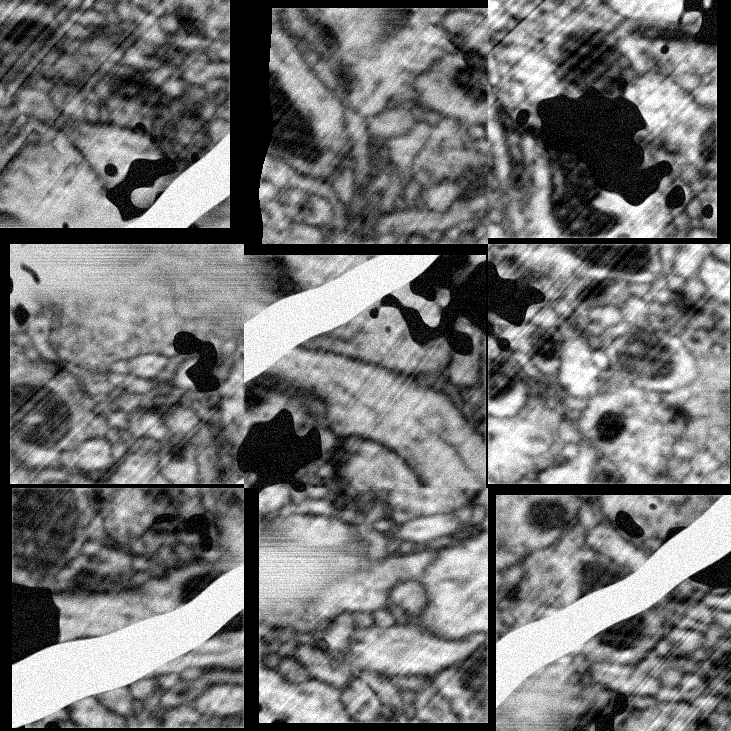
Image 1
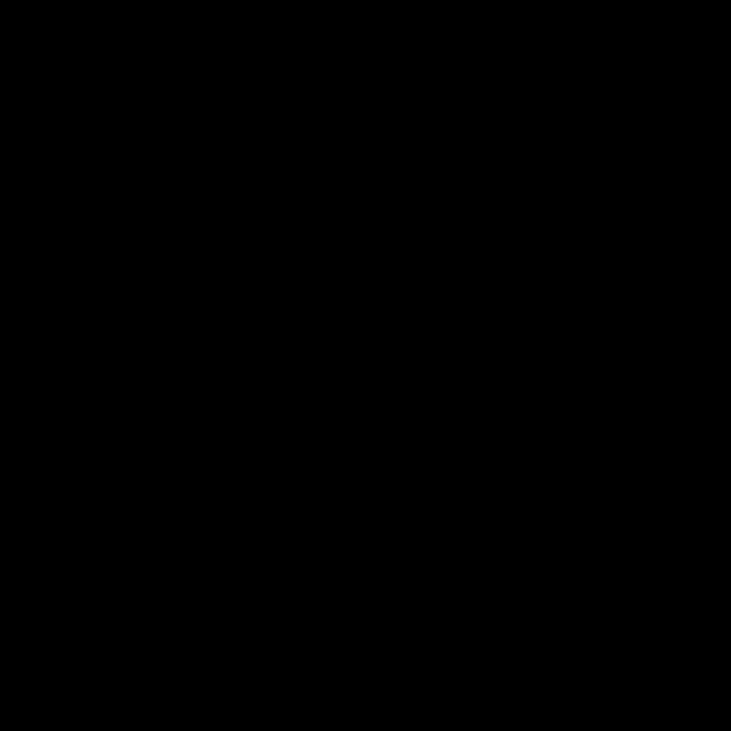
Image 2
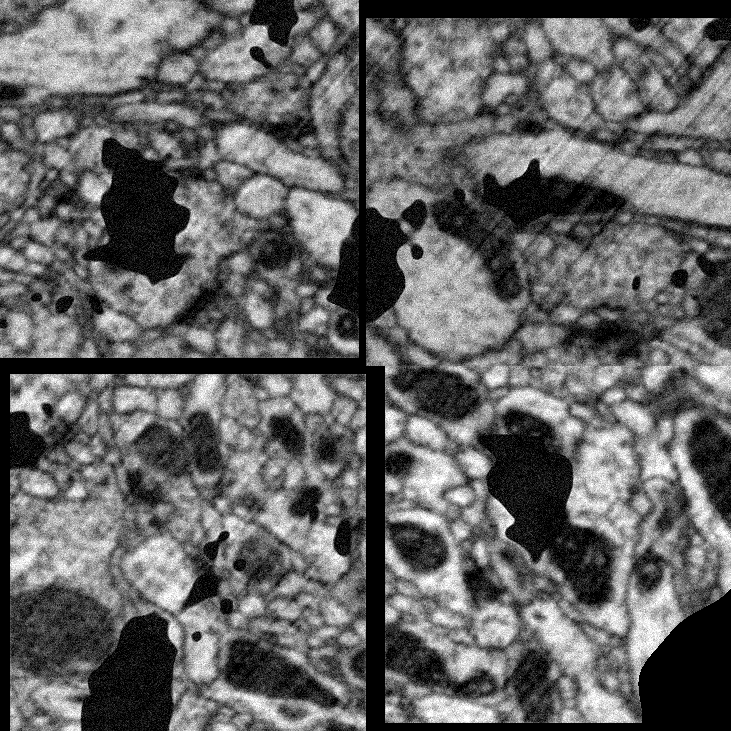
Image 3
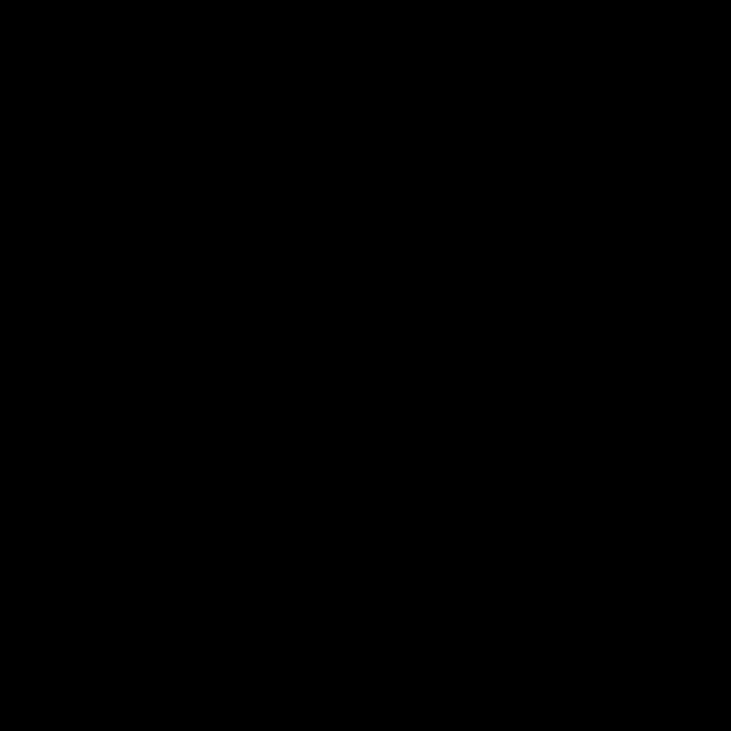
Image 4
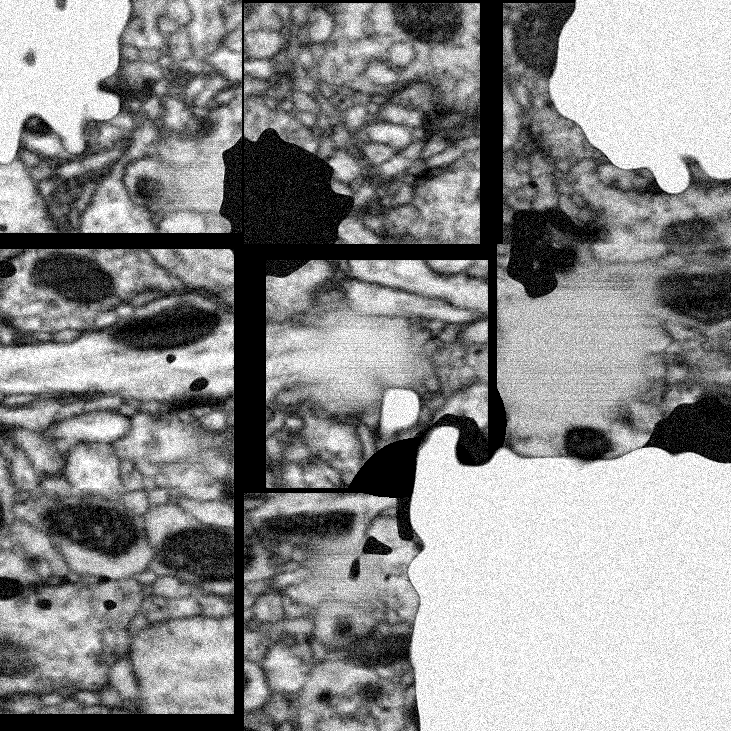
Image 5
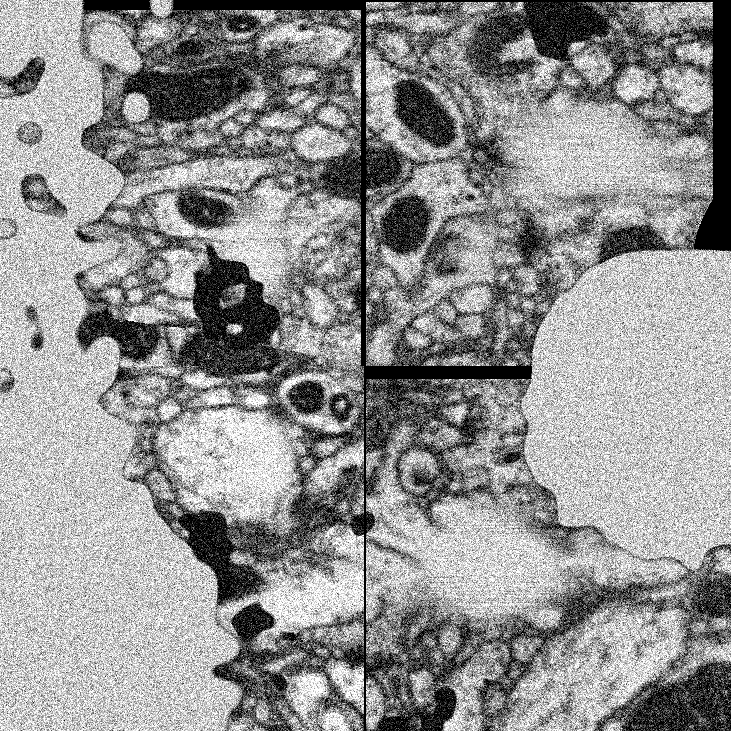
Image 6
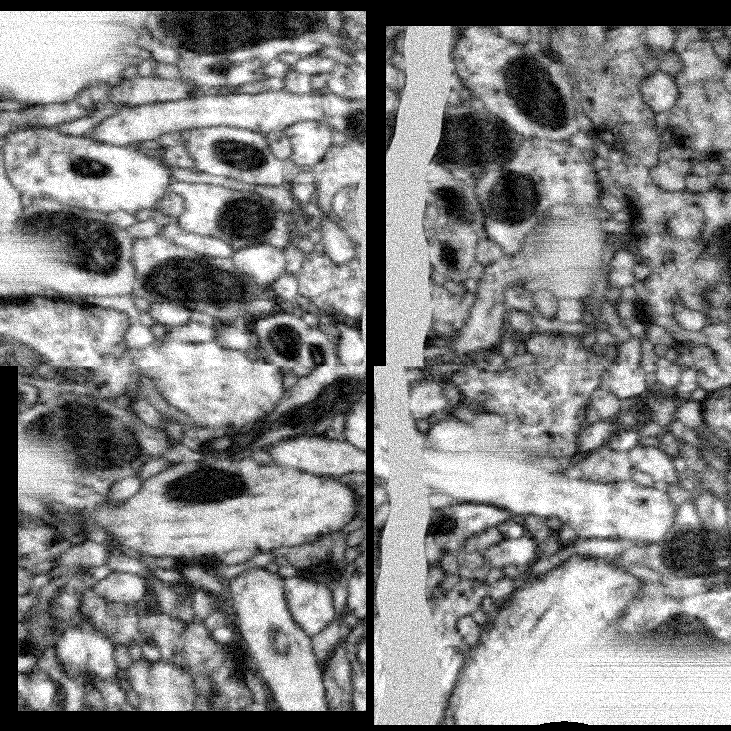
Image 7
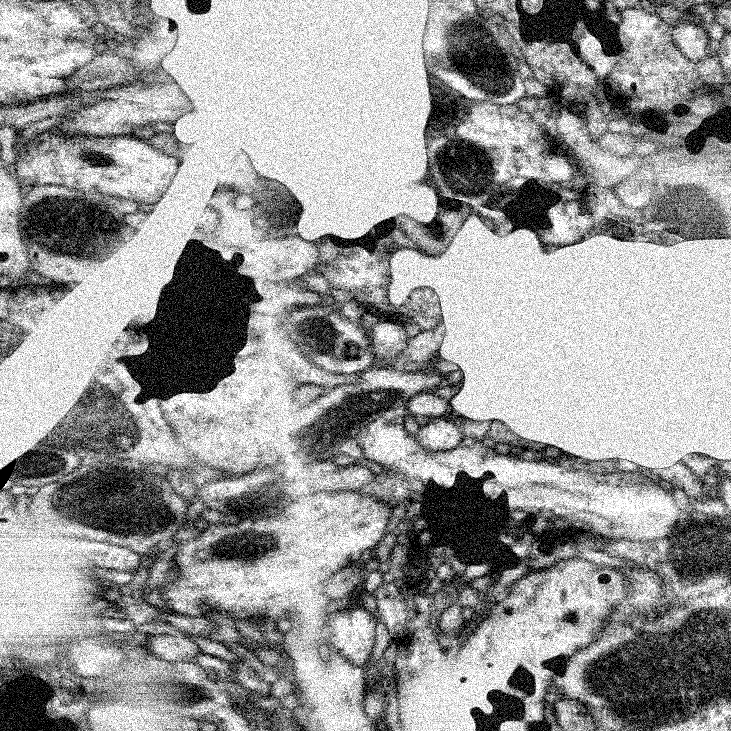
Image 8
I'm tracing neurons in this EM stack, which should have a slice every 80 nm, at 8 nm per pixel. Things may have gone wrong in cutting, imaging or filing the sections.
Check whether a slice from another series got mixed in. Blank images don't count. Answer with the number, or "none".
none

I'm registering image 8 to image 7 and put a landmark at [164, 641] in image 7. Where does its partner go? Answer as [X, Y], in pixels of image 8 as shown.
[224, 708]

